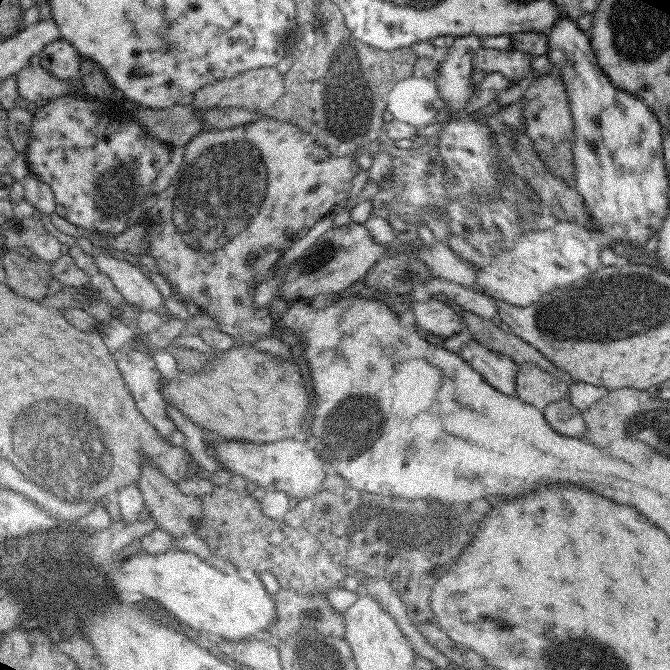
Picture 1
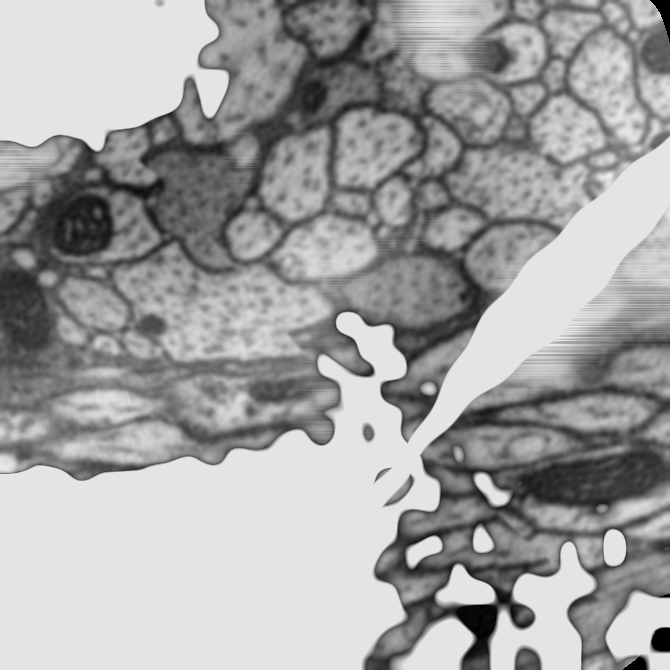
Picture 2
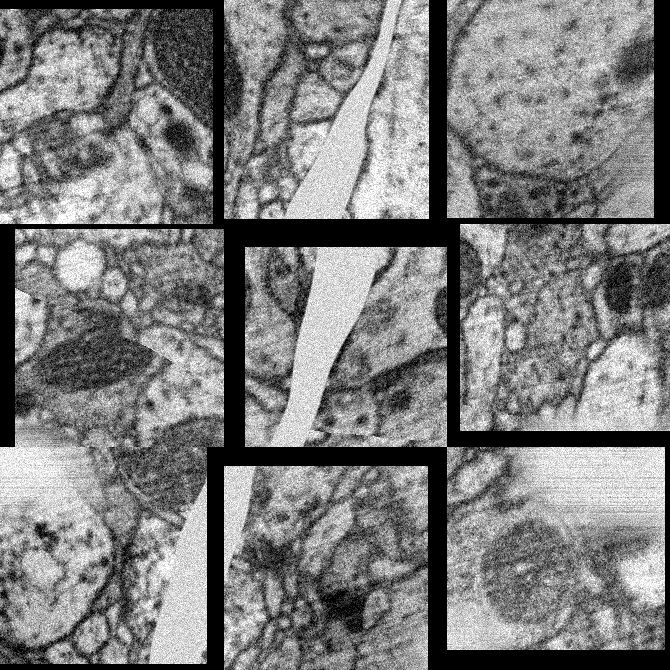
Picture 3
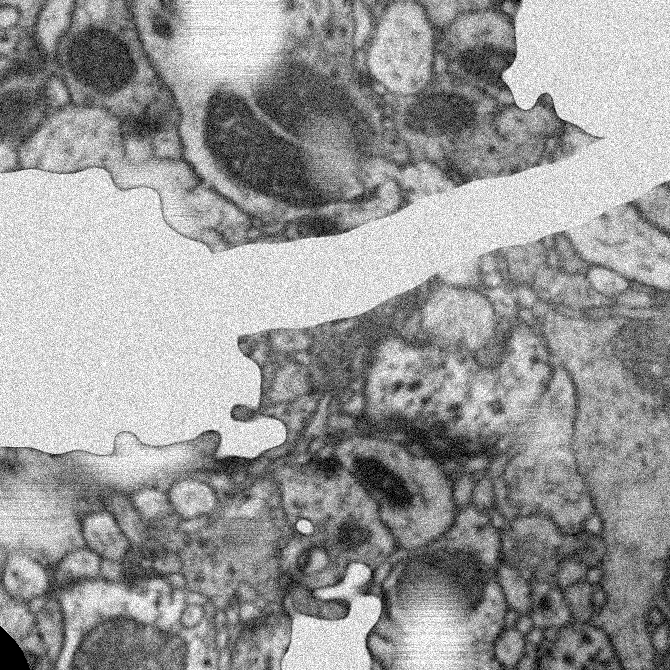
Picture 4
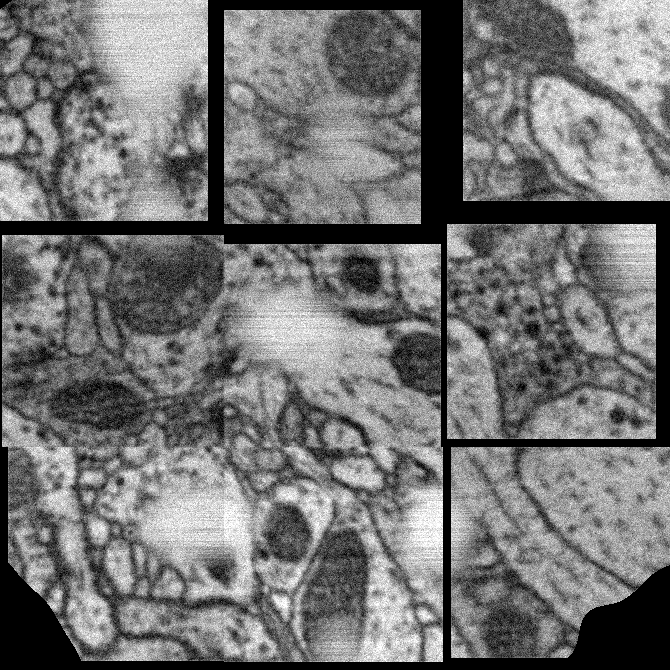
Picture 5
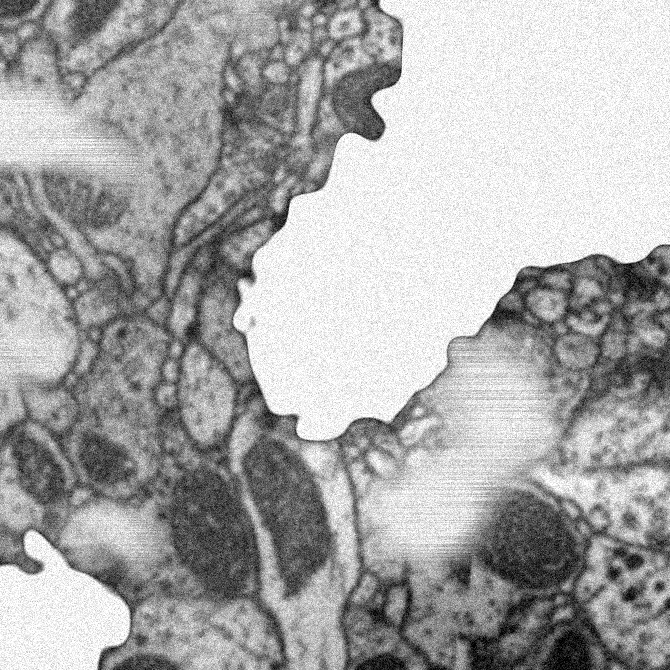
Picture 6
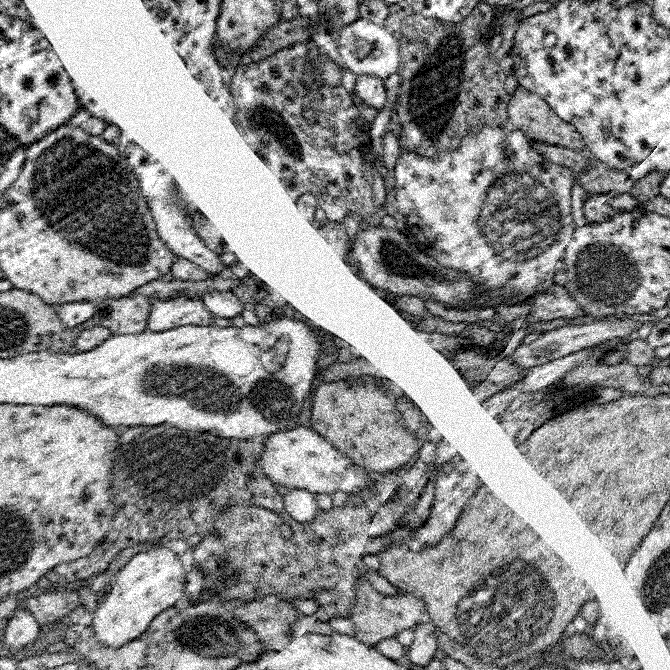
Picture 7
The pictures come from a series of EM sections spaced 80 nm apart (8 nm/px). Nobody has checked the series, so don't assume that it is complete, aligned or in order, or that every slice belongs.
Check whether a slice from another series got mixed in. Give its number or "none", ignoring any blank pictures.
2

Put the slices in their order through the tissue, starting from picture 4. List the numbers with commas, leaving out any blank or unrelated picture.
4, 6, 7, 1, 3, 5

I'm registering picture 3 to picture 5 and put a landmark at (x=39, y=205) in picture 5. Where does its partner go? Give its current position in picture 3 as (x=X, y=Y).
(x=106, y=563)

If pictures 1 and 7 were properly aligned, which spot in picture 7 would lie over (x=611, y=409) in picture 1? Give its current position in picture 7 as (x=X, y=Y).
(x=43, y=318)

